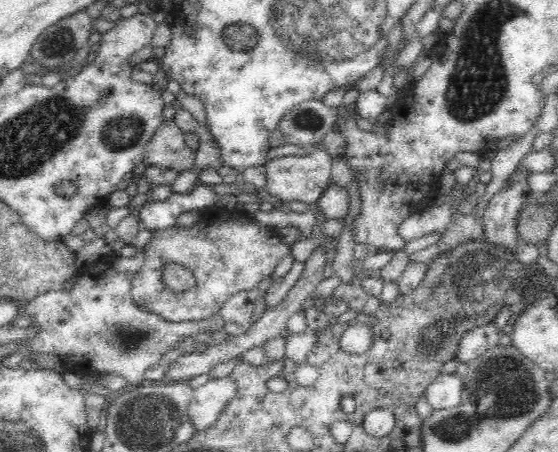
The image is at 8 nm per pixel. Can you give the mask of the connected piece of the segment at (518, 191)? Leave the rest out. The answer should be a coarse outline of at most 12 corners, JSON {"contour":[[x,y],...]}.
{"contour":[[517,172],[489,201],[479,240],[518,247],[515,215],[530,199]]}

